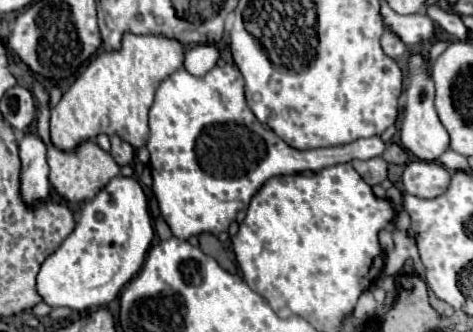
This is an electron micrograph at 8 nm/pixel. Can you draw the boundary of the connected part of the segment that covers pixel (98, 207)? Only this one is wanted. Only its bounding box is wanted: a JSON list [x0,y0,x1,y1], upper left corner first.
[37,178,153,310]

